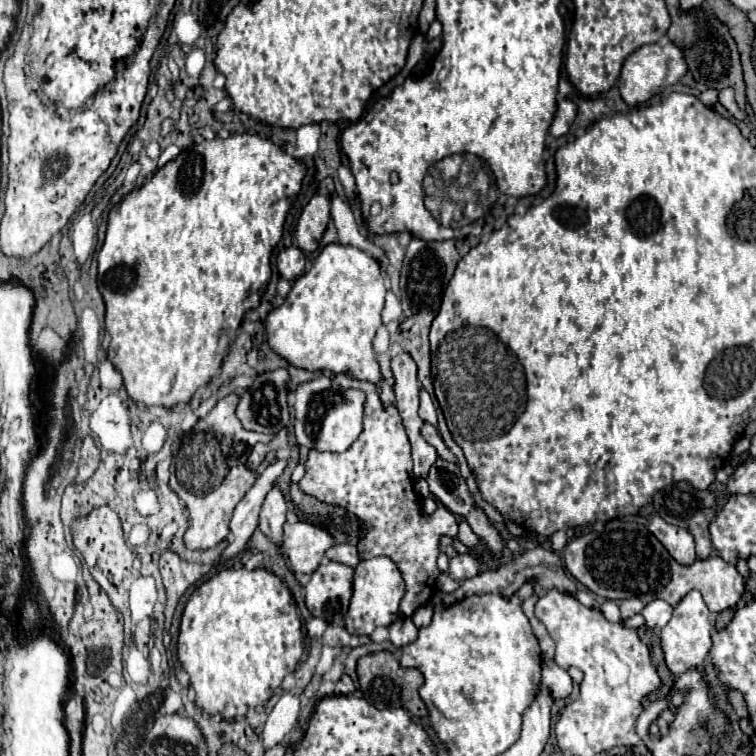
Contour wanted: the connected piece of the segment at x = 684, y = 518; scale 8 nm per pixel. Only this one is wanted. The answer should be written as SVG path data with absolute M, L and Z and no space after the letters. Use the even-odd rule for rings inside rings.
M679 482L679 484L671 484L667 488L663 488L661 492L655 494L653 506L657 510L657 514L667 520L669 524L687 528L697 544L697 558L699 560L707 560L713 554L713 544L711 544L711 534L709 534L709 524L717 514L717 496L709 490L695 490L691 484L687 482Z

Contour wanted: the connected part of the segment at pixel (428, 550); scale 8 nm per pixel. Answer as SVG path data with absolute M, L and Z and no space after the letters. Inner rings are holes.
M337 374L333 378L341 388L359 388L365 392L363 404L363 432L345 452L319 452L311 450L305 462L305 476L299 480L299 488L333 506L341 506L355 514L365 524L365 538L359 540L359 558L387 556L399 568L405 580L405 596L401 600L401 616L411 616L419 606L425 606L437 592L437 568L439 540L441 536L457 536L455 516L439 504L433 514L423 512L423 504L413 490L413 460L411 444L401 424L401 416L395 406L385 406L379 398L375 384L347 378Z

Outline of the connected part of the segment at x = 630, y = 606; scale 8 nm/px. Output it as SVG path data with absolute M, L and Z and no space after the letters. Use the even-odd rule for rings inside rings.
M629 598L629 600L619 602L619 608L621 608L621 618L625 620L625 618L631 618L631 616L639 614L645 608L645 604L641 600L637 600L637 598Z

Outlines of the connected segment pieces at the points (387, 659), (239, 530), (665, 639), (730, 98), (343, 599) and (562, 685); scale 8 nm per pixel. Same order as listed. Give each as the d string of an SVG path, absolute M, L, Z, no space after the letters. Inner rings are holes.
M373 652L357 662L357 676L359 676L359 686L363 692L363 698L383 710L383 708L405 708L413 716L427 716L427 708L423 700L419 698L419 688L423 684L423 674L417 668L403 668L399 660L391 652Z
M281 458L277 464L267 466L265 472L257 478L255 486L237 504L235 514L231 518L231 540L221 554L221 560L229 560L245 548L249 536L257 528L257 516L261 510L261 500L265 500L265 492L269 492L269 488L273 486L273 480L283 474L285 466L287 466L287 458Z
M697 590L689 592L673 610L673 618L669 624L661 630L661 648L665 652L667 668L679 676L687 672L689 668L703 666L705 656L711 650L711 630L713 630L713 614L705 606L701 594Z
M725 88L719 91L718 101L727 109L737 120L743 120L745 118L745 112L737 108L735 104L735 95L732 88Z
M323 560L305 584L305 604L317 618L341 626L351 600L353 570L345 564Z
M553 660L543 662L543 674L541 674L541 684L553 692L553 698L567 698L573 690L571 676L567 670L559 668Z

